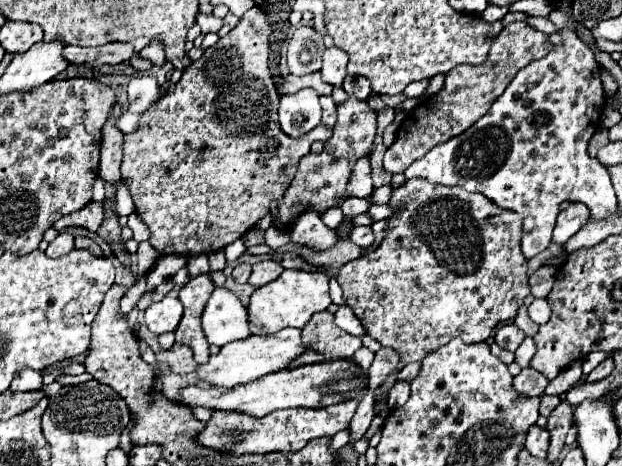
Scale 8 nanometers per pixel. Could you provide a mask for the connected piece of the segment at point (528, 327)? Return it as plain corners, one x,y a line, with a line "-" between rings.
522,305
520,309
518,309
518,315
516,315
516,319
514,319
514,323
528,335
528,337
534,337
536,335
536,331
538,331
538,325
528,317
528,311
526,311
526,305

